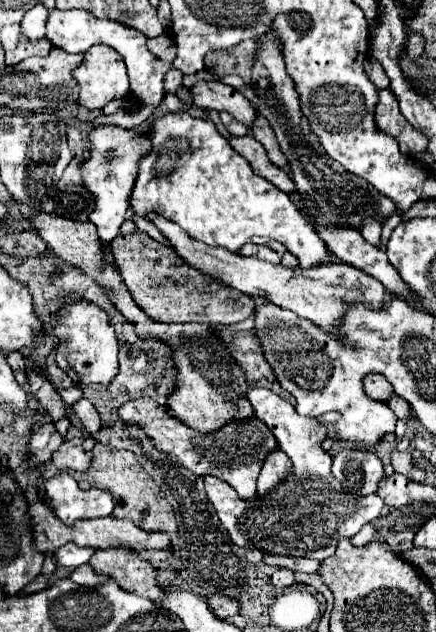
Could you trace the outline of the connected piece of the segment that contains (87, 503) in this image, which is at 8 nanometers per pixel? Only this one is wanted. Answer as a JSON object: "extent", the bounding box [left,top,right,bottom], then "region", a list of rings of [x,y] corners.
{"extent":[40,473,114,526],"region":[[[67,473],[46,480],[40,497],[49,503],[49,507],[66,526],[78,518],[110,516],[114,508],[112,496],[108,492],[96,488],[82,490]]]}

